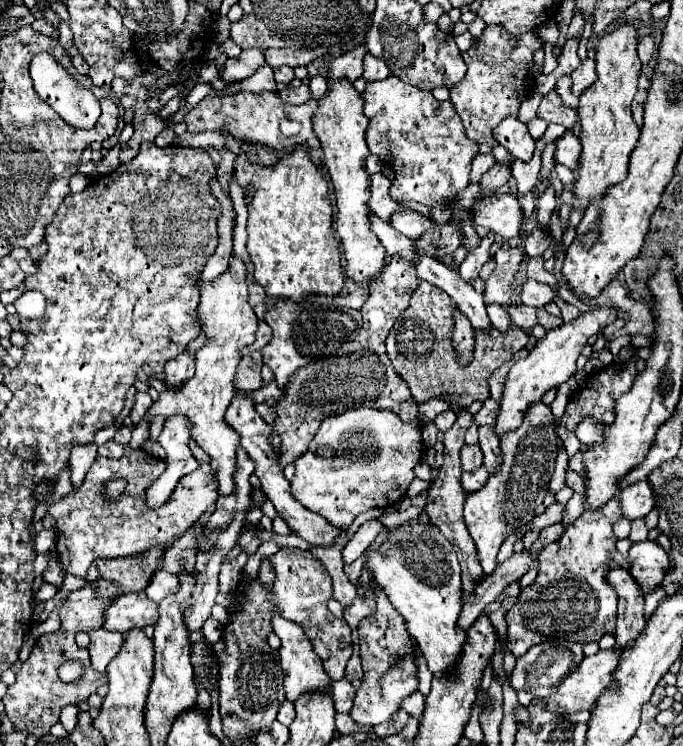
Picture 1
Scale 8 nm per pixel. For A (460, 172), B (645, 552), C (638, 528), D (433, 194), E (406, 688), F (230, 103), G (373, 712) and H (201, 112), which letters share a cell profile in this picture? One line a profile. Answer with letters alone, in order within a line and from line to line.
A D
B
C
E G
F H

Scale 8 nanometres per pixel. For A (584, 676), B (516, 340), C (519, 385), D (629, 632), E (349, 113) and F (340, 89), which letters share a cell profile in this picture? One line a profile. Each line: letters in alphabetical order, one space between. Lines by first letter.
A
B
C
D
E F

